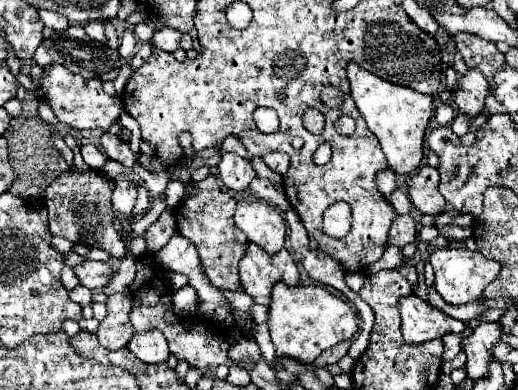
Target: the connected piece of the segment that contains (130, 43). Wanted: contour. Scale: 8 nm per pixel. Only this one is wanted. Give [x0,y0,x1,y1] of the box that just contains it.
[118,30,135,59]

